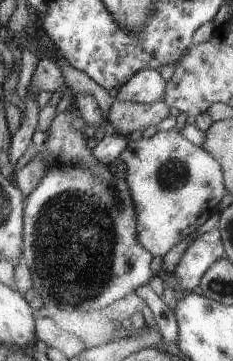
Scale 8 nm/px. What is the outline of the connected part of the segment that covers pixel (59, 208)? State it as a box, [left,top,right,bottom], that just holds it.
[22,111,153,312]

